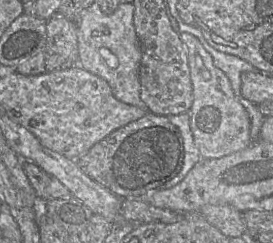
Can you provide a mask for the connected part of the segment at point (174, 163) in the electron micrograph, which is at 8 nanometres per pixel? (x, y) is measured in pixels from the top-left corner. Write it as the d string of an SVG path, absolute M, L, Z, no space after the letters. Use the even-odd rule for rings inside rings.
M147 112L143 117L114 130L77 159L90 178L120 198L139 198L175 177L182 168L183 139L167 116Z

